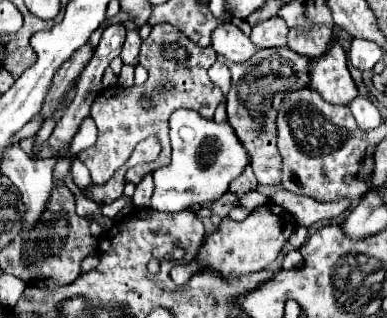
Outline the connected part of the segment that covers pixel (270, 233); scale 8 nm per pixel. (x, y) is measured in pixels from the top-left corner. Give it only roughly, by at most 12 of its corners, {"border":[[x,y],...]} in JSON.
{"border":[[265,203],[239,223],[225,217],[195,259],[170,277],[184,286],[213,269],[227,279],[267,269],[295,231]]}

